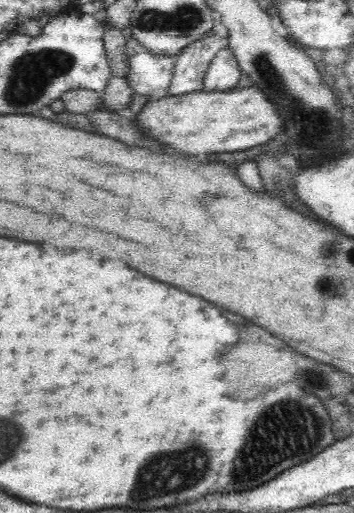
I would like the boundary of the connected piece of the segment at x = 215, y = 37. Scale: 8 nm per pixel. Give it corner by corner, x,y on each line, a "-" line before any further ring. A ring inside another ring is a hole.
210,28
205,36
186,44
175,60
174,74
169,94
202,91
202,76
219,50
229,48
229,32
215,32

